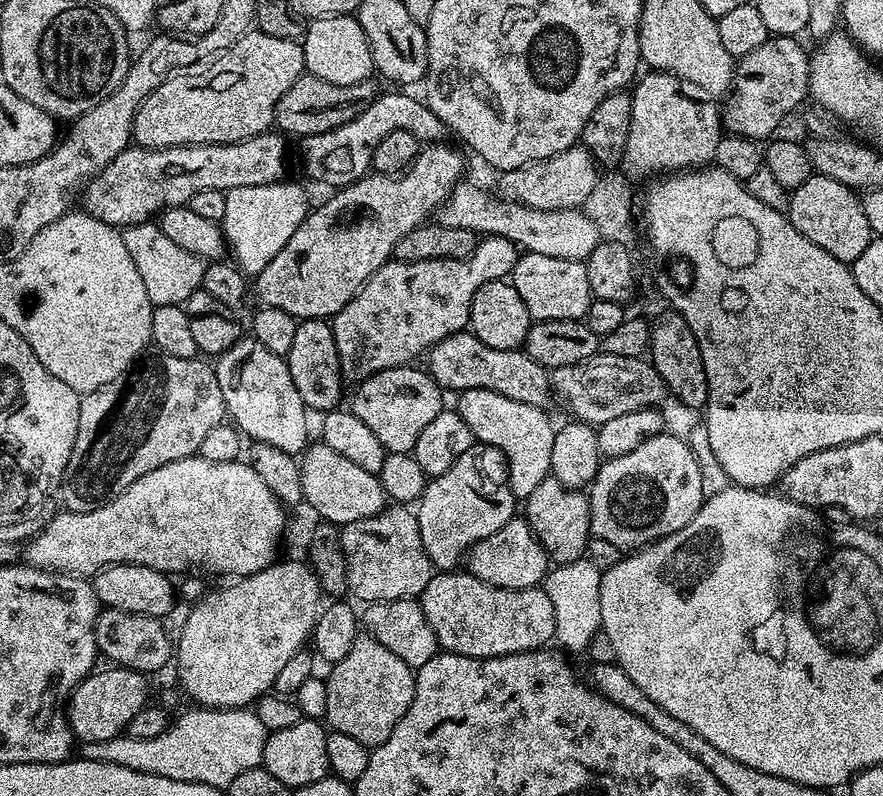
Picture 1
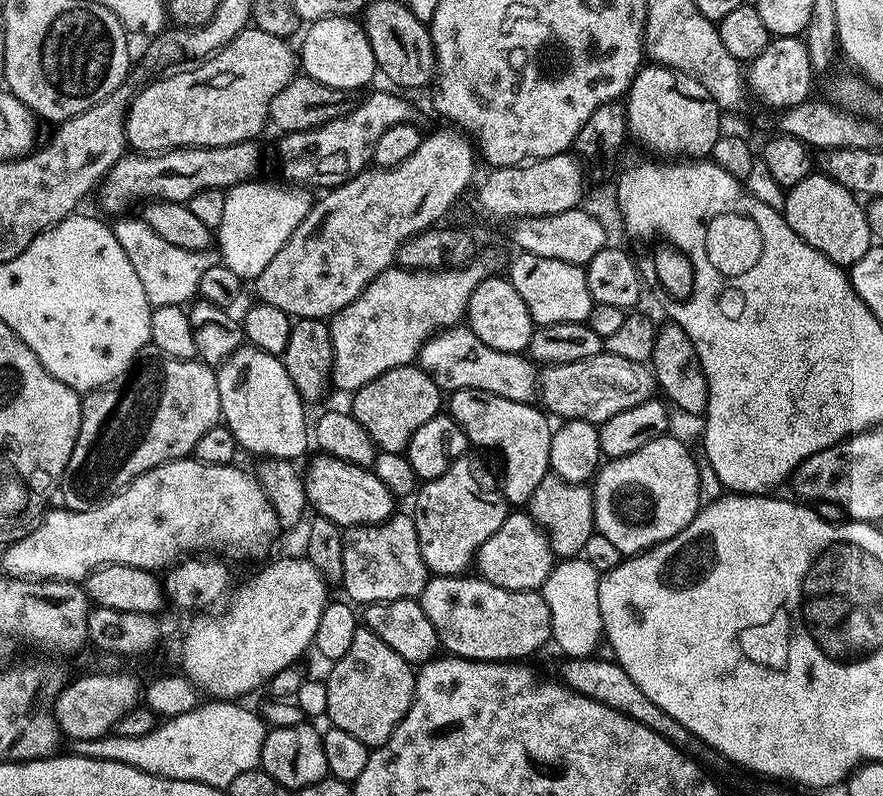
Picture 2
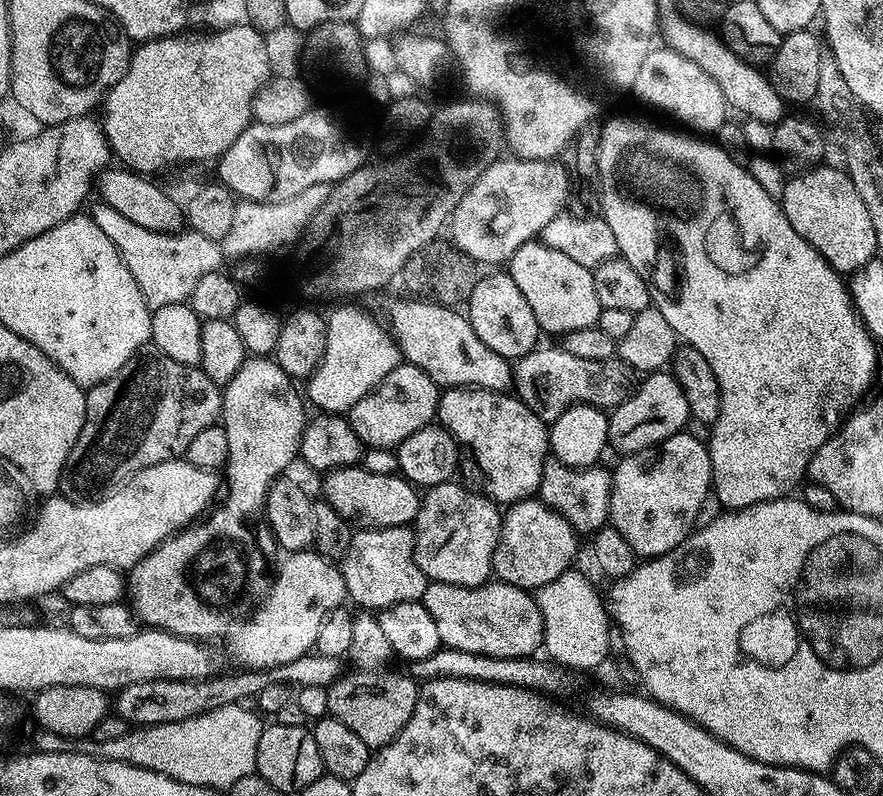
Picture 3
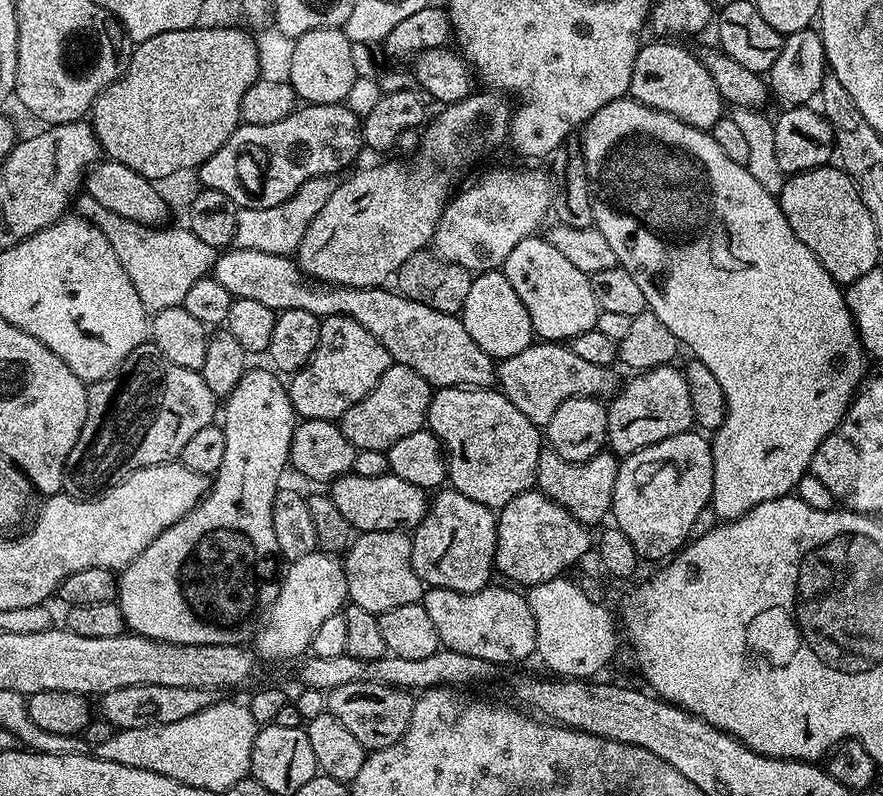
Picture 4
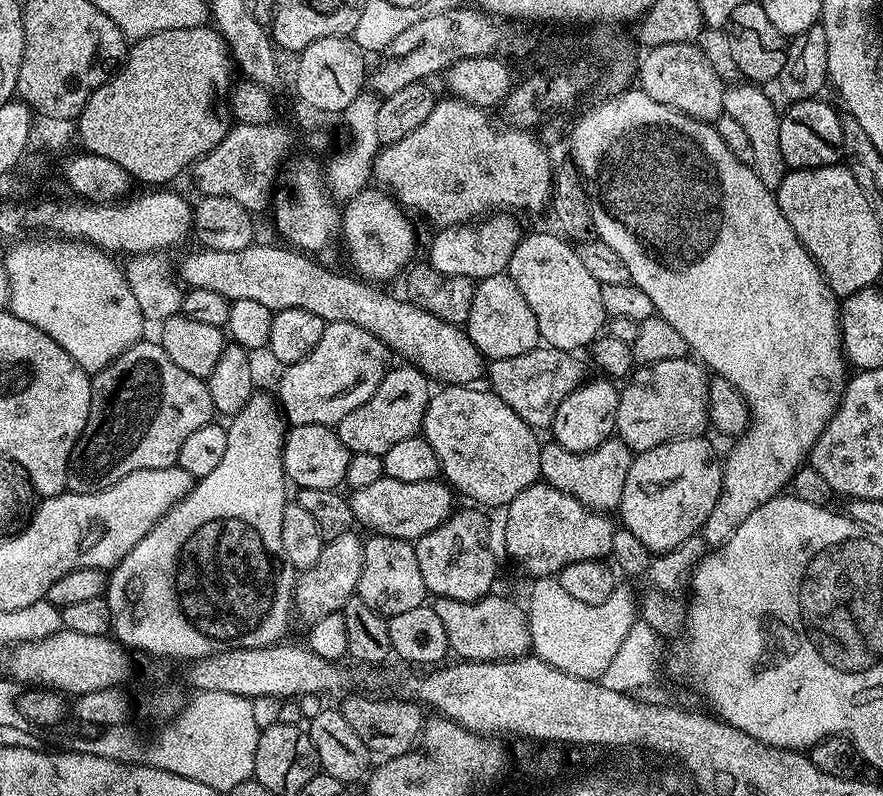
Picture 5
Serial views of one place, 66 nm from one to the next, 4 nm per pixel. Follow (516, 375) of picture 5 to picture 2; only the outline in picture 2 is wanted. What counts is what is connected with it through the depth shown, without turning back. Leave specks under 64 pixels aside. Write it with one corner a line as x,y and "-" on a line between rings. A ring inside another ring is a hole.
607,350
578,362
549,364
538,372
538,400
540,396
539,403
545,413
560,416
561,421
585,420
597,426
614,418
614,414
622,414
622,410
630,410
630,406
653,399
657,388
648,364
618,358
618,354

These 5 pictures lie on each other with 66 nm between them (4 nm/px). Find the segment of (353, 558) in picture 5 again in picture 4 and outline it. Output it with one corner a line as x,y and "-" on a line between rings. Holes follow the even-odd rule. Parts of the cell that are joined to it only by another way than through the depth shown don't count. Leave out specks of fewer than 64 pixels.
317,550
300,556
287,566
288,573
280,589
275,589
270,604
272,609
268,612
268,625
256,636
255,655
265,656
268,660
288,660
299,652
307,653
314,634
318,634
318,626
322,626
330,614
341,611
348,600
344,566
335,555

